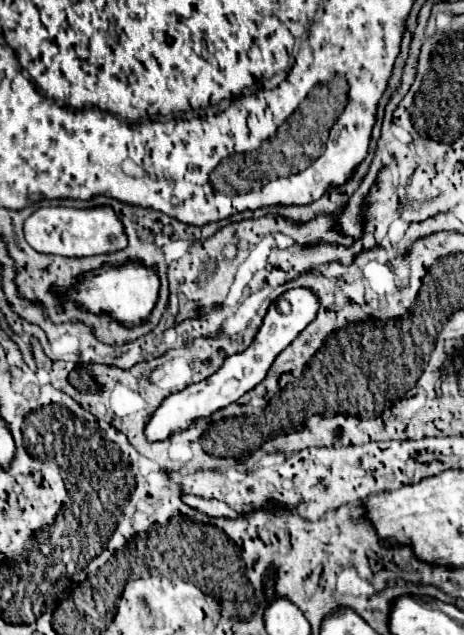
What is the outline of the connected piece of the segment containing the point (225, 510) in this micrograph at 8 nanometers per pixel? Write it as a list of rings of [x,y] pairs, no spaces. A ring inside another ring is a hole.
[[[183,496],[183,502],[197,508],[199,512],[207,514],[207,516],[229,516],[229,518],[237,518],[239,512],[229,508],[225,502],[219,502],[219,500],[205,500],[205,498],[199,498],[199,496]]]

